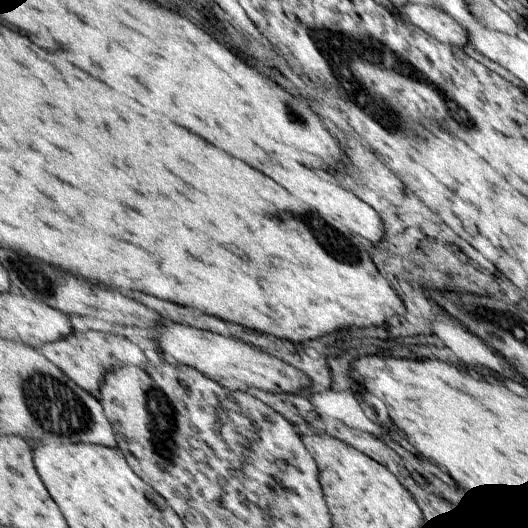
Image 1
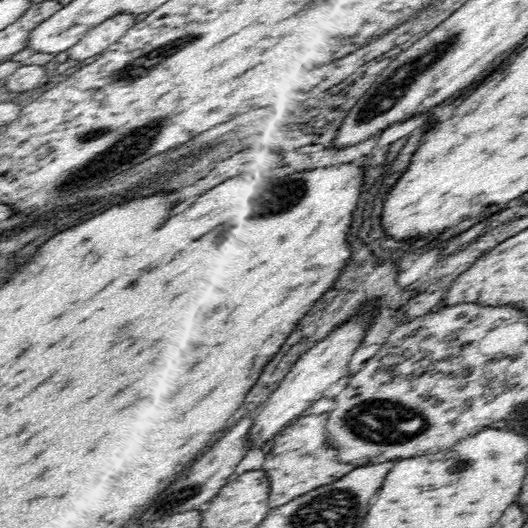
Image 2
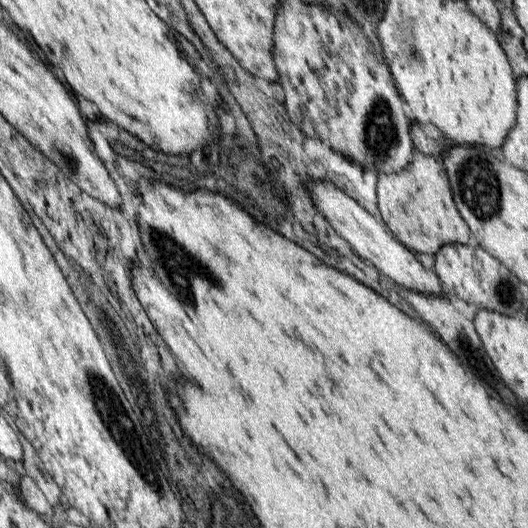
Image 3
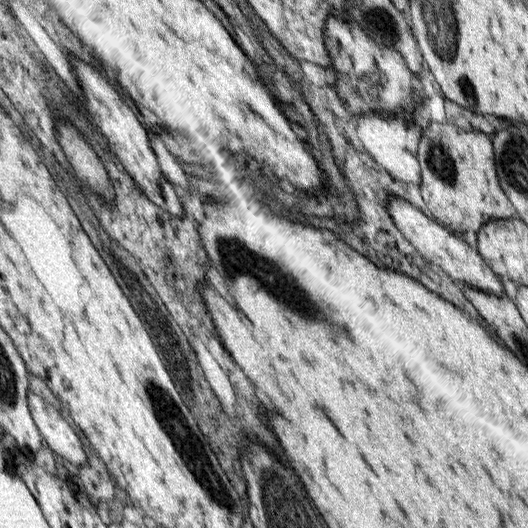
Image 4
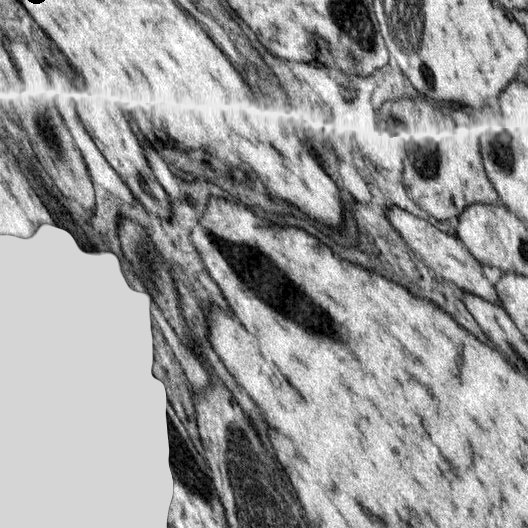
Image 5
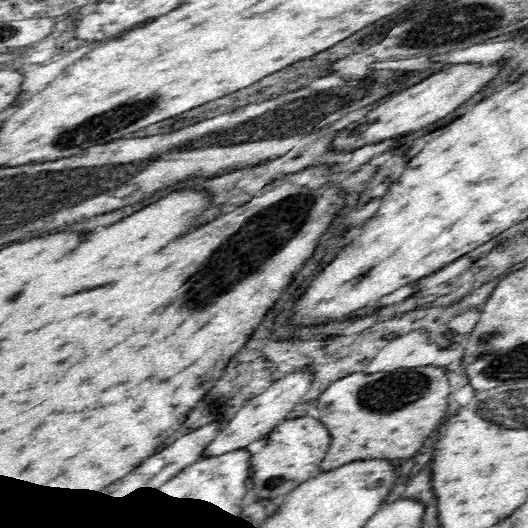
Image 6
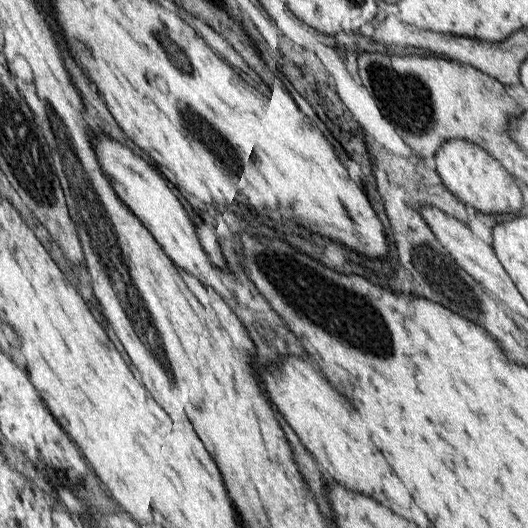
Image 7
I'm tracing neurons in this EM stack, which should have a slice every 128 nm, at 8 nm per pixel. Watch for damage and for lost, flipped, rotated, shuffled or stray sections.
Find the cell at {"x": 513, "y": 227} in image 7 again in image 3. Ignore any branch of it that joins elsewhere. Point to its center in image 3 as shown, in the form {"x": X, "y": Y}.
{"x": 527, "y": 360}

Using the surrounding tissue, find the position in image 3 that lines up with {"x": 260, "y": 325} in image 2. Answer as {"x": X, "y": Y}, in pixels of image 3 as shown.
{"x": 293, "y": 272}

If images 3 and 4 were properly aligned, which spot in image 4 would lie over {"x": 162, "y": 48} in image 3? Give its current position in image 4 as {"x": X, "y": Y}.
{"x": 206, "y": 42}

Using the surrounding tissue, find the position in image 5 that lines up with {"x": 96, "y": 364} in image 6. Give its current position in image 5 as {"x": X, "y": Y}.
{"x": 433, "y": 430}

